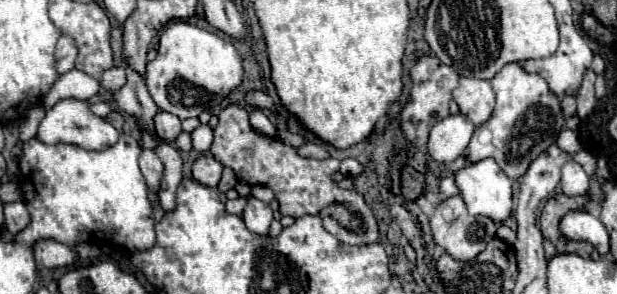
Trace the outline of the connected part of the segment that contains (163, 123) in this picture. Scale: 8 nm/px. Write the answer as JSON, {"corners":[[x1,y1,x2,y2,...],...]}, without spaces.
{"corners":[[158,111,158,115,154,117,154,125,156,125,158,137,162,137,168,143,174,143,178,139,178,135,182,133,180,119,172,113,166,113,166,111]]}

